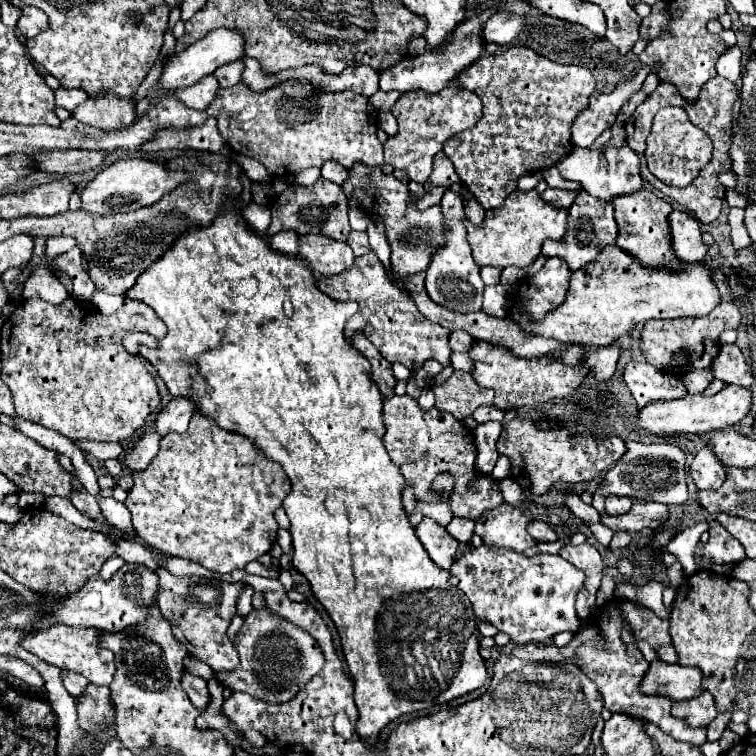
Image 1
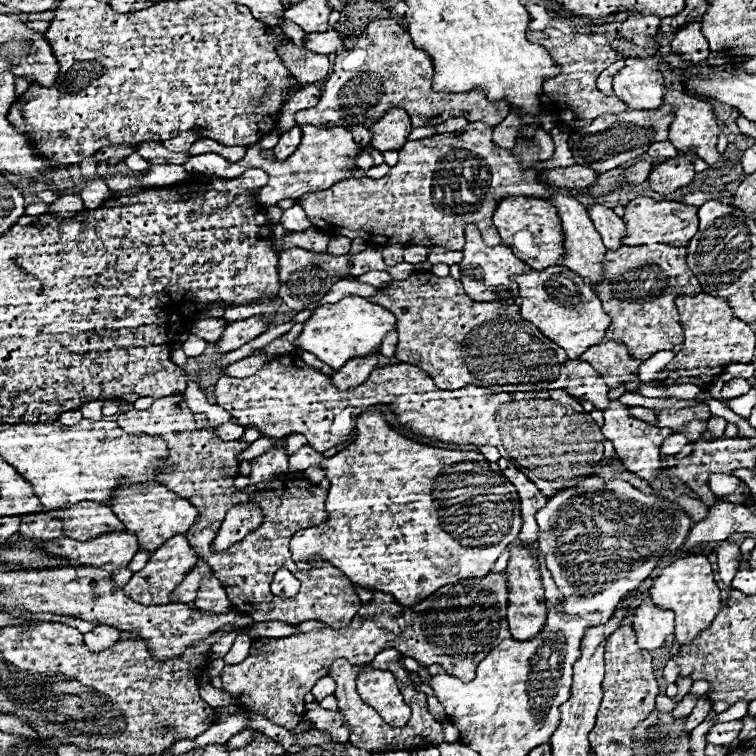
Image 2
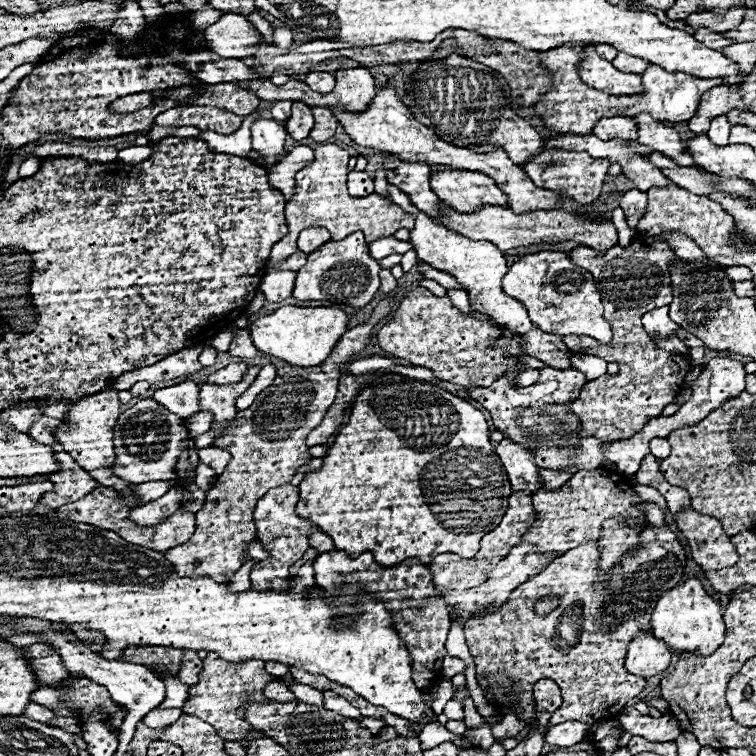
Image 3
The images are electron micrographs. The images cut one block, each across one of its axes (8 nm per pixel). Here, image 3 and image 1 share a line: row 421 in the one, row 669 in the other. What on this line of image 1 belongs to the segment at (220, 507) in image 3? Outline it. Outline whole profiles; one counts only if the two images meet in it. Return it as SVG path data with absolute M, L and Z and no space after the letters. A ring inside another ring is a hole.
M268 606L252 610L244 618L244 626L236 636L236 650L240 654L240 666L228 674L218 674L218 682L222 686L230 686L232 690L248 692L268 704L280 704L292 700L292 696L302 690L308 680L312 680L324 668L324 654L316 640L296 628L290 620L280 620L274 612L268 612Z

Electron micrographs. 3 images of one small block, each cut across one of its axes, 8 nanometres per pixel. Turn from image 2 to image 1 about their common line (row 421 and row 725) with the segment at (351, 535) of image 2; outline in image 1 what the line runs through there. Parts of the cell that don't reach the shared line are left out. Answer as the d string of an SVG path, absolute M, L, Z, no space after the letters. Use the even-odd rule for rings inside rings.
M242 192L240 200L236 200L236 204L228 204L228 208L224 208L224 212L220 212L220 216L216 216L216 220L212 220L212 224L208 228L202 228L202 230L196 228L196 232L184 232L184 236L180 236L180 240L176 240L176 244L172 244L172 248L168 248L168 252L164 252L164 256L160 256L160 260L156 260L156 264L152 264L152 268L148 268L148 272L142 272L138 276L134 288L130 288L124 296L152 306L152 310L158 314L158 318L168 328L166 336L162 340L158 340L156 350L140 350L140 354L156 368L156 372L164 380L168 392L174 398L176 396L192 398L196 404L196 410L200 410L200 414L212 418L220 428L248 436L252 442L256 442L262 448L266 458L282 464L286 476L290 478L292 492L286 496L282 506L292 524L290 526L292 546L294 546L292 564L300 574L304 574L308 578L314 596L328 610L328 614L332 616L332 620L338 628L344 658L348 662L350 676L354 680L354 700L356 700L356 706L360 712L356 732L360 734L360 738L364 738L368 742L376 742L378 732L384 728L384 724L396 720L398 716L408 714L412 710L424 710L428 706L446 704L484 684L486 662L478 654L480 632L476 628L476 616L472 612L470 600L464 596L464 592L426 592L426 590L450 588L450 584L448 584L450 572L438 568L428 558L426 550L422 548L420 540L414 534L414 526L410 524L410 520L404 512L404 506L402 506L404 478L400 474L400 468L392 462L392 458L388 456L388 452L382 444L382 436L384 436L382 402L384 402L384 398L370 378L368 360L364 356L360 356L360 352L356 352L356 348L350 346L348 340L344 338L344 324L350 316L356 314L358 304L356 302L336 302L330 296L324 296L324 292L320 292L316 288L316 278L312 274L310 264L304 258L274 252L268 246L268 240L264 236L256 234L242 216L242 208L250 200L252 200L250 194Z

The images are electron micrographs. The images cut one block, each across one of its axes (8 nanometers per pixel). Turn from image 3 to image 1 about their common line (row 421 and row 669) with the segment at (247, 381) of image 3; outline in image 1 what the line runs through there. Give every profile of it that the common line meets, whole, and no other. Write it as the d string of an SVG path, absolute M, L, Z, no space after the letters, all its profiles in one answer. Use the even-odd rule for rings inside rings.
M158 568L160 576L160 596L158 606L162 616L172 624L174 636L184 645L188 654L208 664L216 674L236 668L238 652L234 652L234 644L226 636L226 628L230 626L236 614L236 602L246 584L230 584L210 578L176 578L168 570Z

